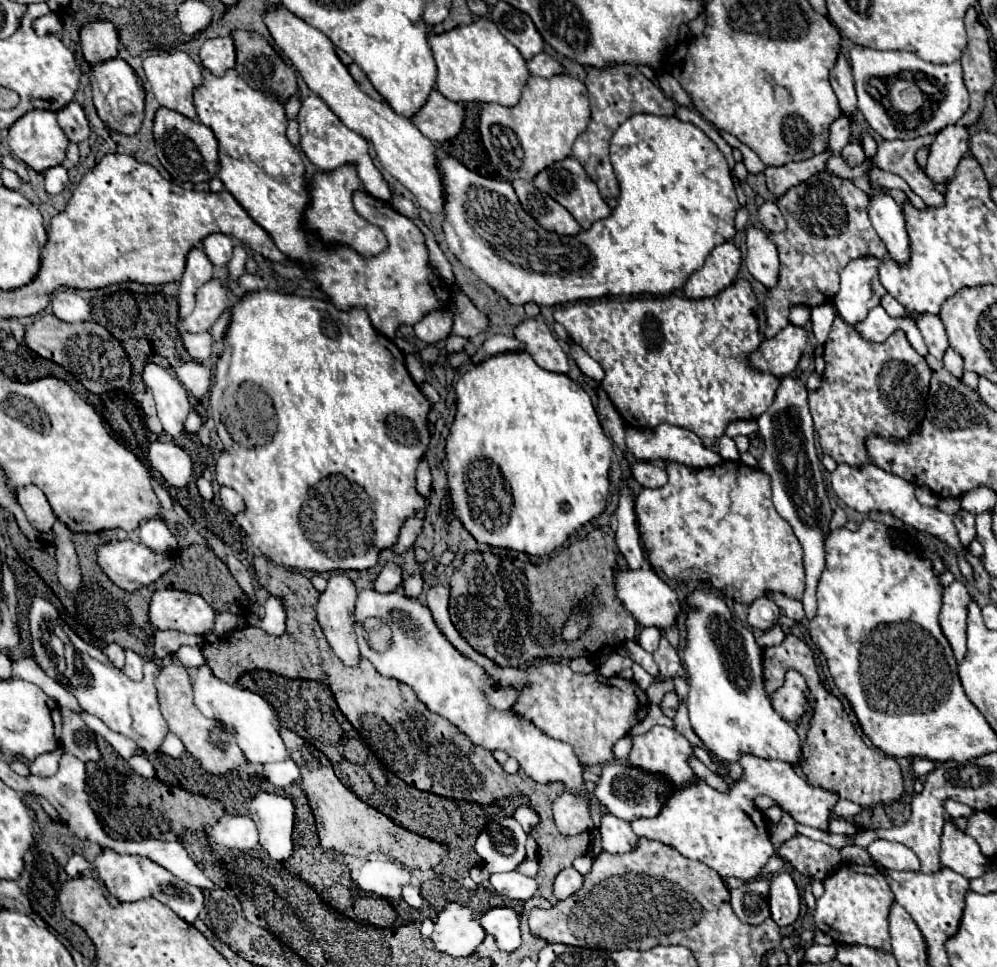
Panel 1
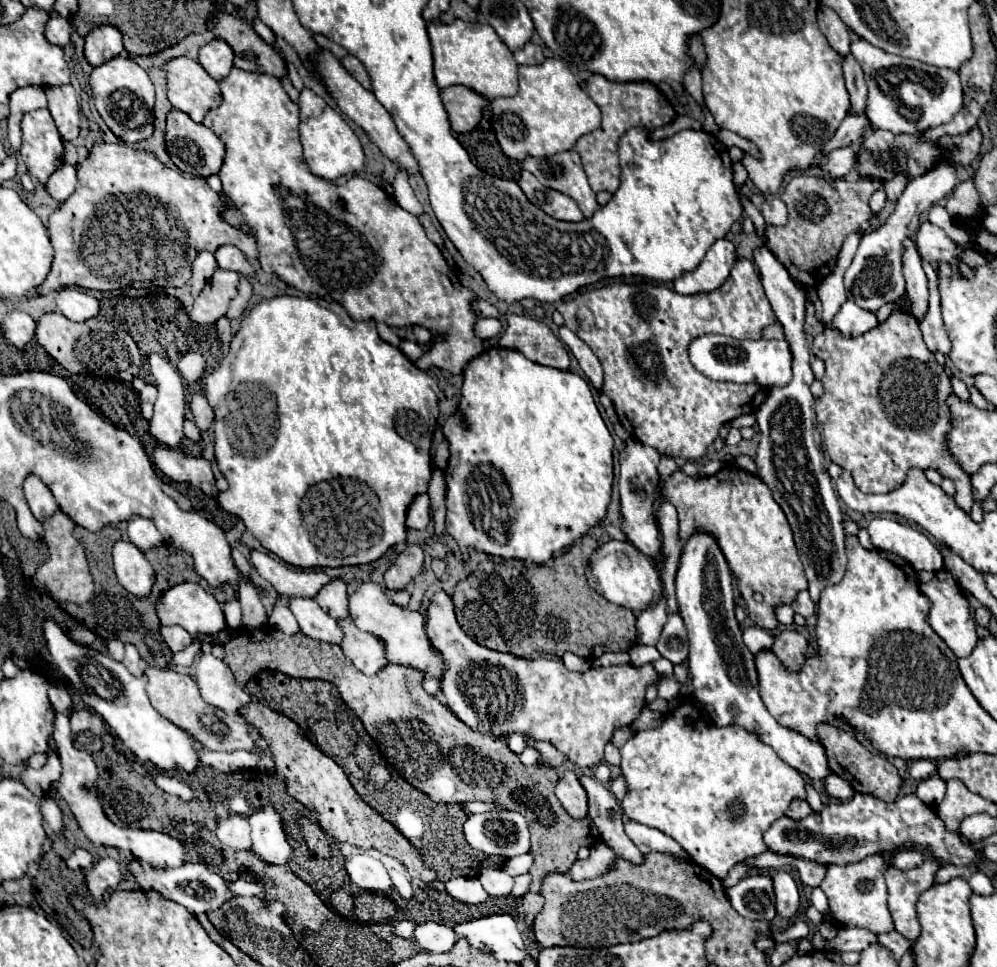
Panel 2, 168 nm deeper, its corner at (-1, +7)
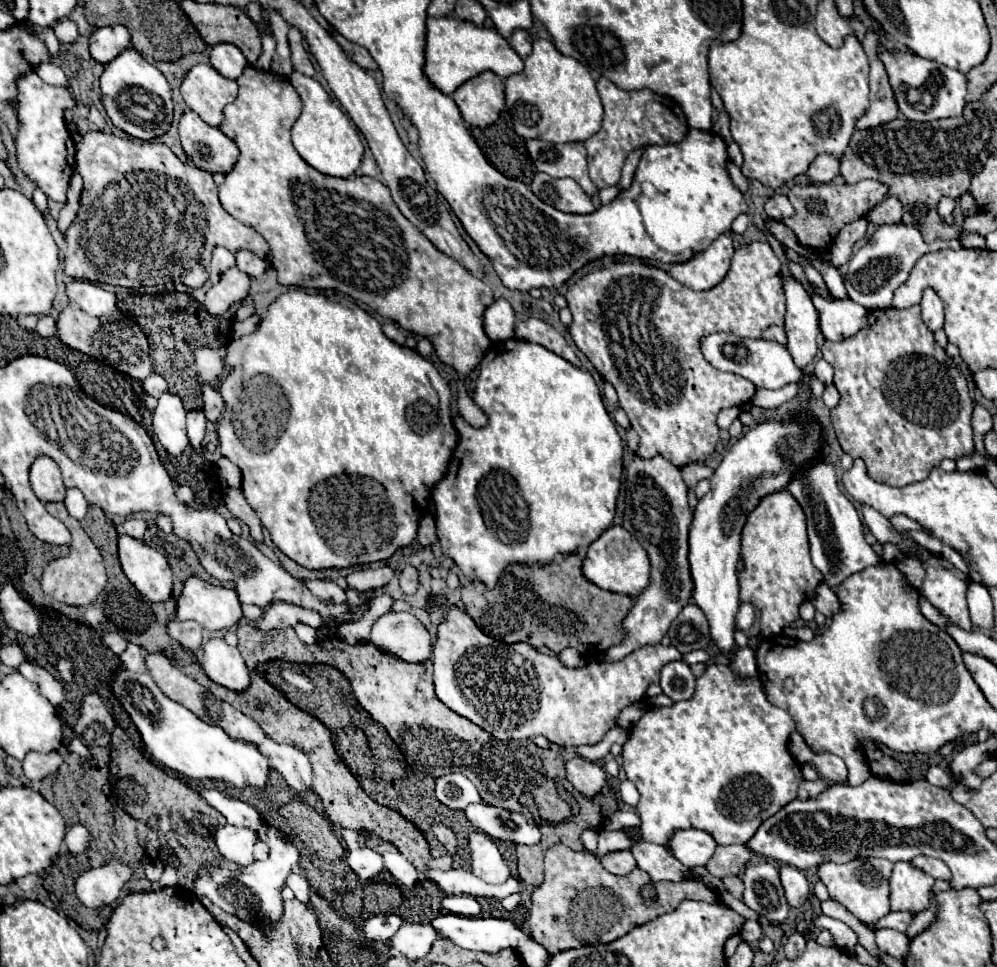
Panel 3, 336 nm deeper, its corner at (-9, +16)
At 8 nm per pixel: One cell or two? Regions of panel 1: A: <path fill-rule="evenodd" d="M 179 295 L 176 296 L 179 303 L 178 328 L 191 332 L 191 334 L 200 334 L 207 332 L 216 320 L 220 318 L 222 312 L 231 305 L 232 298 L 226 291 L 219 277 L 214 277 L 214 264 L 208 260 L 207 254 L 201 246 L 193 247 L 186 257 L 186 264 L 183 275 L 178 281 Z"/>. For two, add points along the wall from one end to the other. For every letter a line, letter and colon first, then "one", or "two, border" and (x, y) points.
A: two, border (213, 276), (197, 289), (193, 307), (180, 320)

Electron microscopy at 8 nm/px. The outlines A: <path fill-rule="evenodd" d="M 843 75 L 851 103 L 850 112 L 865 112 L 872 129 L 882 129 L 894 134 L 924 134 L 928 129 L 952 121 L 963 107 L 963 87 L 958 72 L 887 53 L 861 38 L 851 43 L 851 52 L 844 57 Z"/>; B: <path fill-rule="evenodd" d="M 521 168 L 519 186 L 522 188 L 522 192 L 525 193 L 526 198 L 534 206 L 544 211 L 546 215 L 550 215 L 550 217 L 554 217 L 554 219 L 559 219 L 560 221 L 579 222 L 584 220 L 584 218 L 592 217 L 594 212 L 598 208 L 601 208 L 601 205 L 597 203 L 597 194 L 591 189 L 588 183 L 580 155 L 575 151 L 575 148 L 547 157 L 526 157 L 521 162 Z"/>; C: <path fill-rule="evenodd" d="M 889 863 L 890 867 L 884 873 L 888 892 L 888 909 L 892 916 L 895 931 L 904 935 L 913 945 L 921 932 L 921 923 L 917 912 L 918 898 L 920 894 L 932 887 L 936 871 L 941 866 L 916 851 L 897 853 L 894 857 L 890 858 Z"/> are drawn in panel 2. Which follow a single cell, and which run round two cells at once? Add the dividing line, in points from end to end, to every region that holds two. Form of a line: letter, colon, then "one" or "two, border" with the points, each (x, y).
A: two, border (851, 52), (859, 62), (864, 75), (867, 89), (864, 111)
B: two, border (522, 169), (531, 172), (545, 186), (567, 194), (577, 204), (585, 217)
C: two, border (925, 858), (921, 865), (907, 870), (890, 867)

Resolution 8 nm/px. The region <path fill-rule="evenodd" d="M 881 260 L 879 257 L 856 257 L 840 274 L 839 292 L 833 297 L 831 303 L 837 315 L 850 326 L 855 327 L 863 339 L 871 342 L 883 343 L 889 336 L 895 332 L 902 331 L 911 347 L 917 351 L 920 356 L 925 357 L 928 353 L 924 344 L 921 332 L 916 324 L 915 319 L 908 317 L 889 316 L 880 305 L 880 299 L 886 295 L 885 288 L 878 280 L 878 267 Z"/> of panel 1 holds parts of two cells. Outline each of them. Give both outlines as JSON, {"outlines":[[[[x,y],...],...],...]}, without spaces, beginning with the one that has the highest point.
{"outlines":[[[[856,257],[840,274],[839,292],[831,303],[837,315],[850,326],[863,321],[871,308],[886,295],[878,280],[879,257]]],[[[881,305],[871,308],[866,318],[856,324],[855,330],[863,335],[863,339],[876,343],[883,343],[895,332],[902,331],[911,347],[920,356],[925,357],[928,353],[916,320],[908,317],[889,316]]]]}

